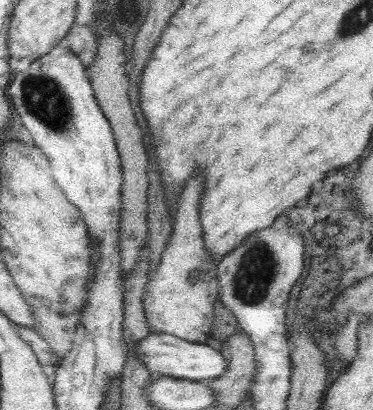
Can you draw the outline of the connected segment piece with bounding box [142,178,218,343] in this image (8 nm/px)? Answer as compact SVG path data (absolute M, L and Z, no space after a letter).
M189 180L179 193L172 229L157 268L148 273L142 305L149 334L171 334L191 343L206 343L212 326L213 303L218 298L214 268L217 260L203 246L197 208L201 180Z

